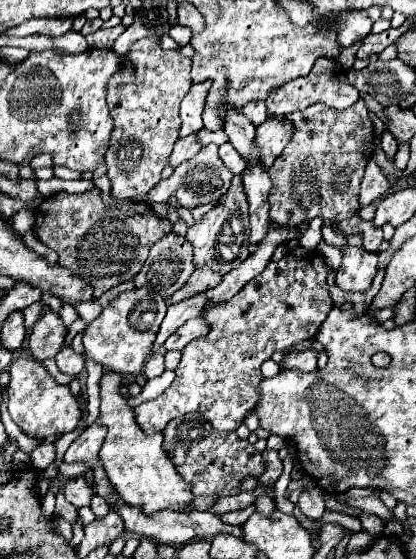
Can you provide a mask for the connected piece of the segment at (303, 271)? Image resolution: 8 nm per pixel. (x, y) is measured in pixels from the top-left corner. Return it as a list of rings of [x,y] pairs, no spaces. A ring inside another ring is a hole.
[[[297,245],[283,259],[269,261],[267,267],[249,283],[245,283],[245,287],[233,299],[219,305],[213,303],[207,305],[201,317],[209,321],[209,333],[193,339],[183,349],[183,359],[175,369],[175,381],[171,383],[171,387],[165,393],[161,393],[157,399],[145,401],[135,407],[137,425],[145,433],[157,433],[163,431],[171,419],[195,411],[201,413],[217,431],[235,431],[245,419],[245,415],[257,403],[257,385],[263,379],[259,369],[261,363],[269,359],[275,351],[285,351],[295,343],[315,339],[321,323],[327,319],[329,311],[333,309],[333,299],[329,295],[329,285],[327,285],[329,273],[331,267],[325,263],[319,251],[307,251],[305,247]]]

